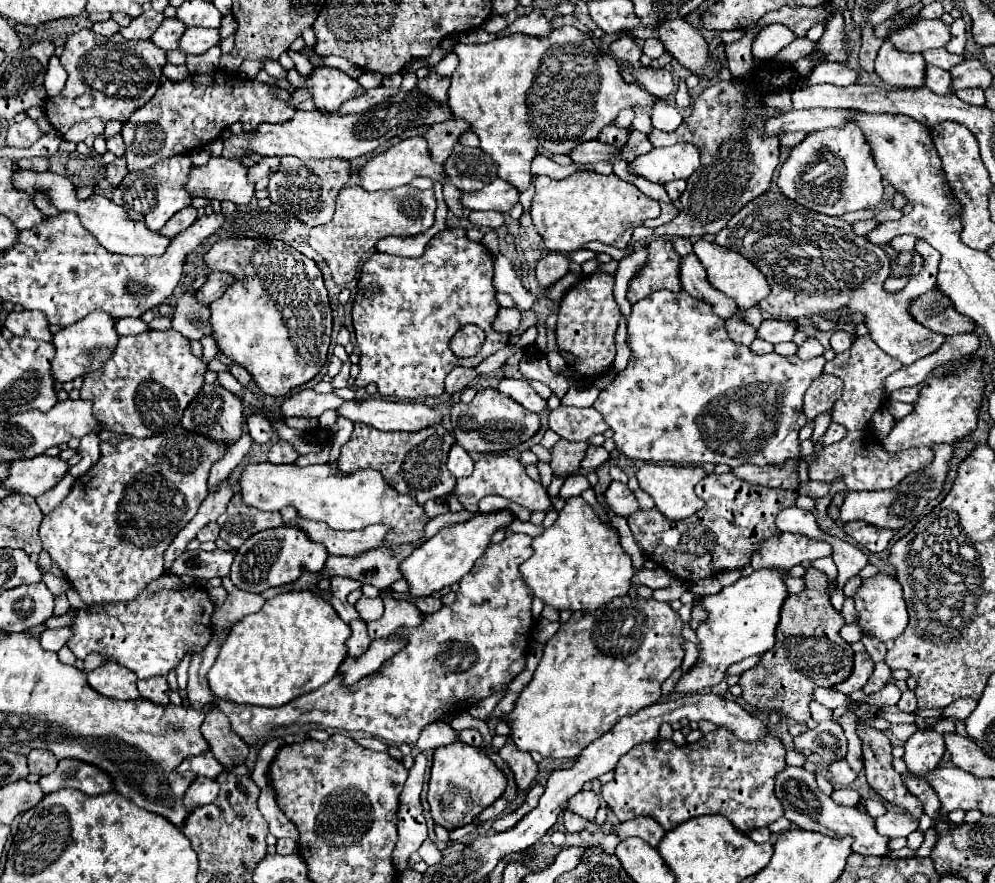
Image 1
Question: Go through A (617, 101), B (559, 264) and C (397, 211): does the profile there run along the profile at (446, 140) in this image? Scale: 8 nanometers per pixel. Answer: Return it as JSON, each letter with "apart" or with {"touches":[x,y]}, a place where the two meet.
{"A":{"touches":[464,121]},"B":"apart","C":"apart"}

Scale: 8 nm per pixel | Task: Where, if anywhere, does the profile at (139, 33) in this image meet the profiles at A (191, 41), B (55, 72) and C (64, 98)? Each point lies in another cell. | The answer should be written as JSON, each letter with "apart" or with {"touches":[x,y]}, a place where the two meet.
{"A":"apart","B":"apart","C":{"touches":[132,39]}}

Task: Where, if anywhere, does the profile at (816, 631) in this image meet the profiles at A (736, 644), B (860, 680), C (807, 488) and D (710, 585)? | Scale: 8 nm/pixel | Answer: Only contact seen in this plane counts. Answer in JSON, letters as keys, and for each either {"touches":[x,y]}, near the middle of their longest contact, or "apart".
{"A":{"touches":[776,627]},"B":{"touches":[850,672]},"C":"apart","D":"apart"}

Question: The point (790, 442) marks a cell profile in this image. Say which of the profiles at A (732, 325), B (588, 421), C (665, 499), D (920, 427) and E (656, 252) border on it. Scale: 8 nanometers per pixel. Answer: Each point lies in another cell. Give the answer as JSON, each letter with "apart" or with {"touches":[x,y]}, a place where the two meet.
{"A":{"touches":[730,336]},"B":{"touches":[602,416]},"C":{"touches":[674,463]},"D":"apart","E":{"touches":[656,290]}}

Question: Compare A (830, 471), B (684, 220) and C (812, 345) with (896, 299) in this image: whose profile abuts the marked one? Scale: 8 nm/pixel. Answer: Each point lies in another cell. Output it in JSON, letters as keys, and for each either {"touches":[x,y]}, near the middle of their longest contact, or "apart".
{"A":{"touches":[884,351]},"B":{"touches":[740,209]},"C":"apart"}

